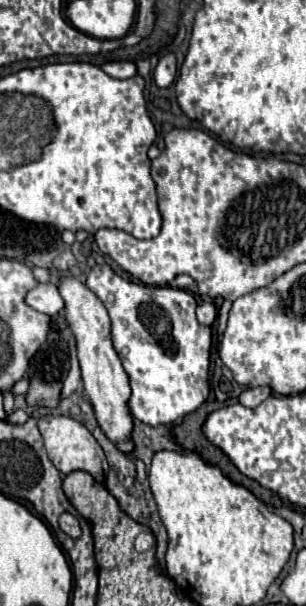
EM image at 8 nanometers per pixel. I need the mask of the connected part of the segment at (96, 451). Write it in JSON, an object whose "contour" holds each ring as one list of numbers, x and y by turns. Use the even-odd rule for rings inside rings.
{"contour":[[42,416,38,420,38,428,42,432,44,438,44,446,48,452,48,458,52,460,52,464,58,468,58,472,62,474,70,474,74,470,86,470,90,472,96,480,104,482,106,474,102,468,104,456,102,456,102,448,98,446,98,442,94,440,94,436,86,430,86,426,82,426,80,422,66,418,66,416]]}

